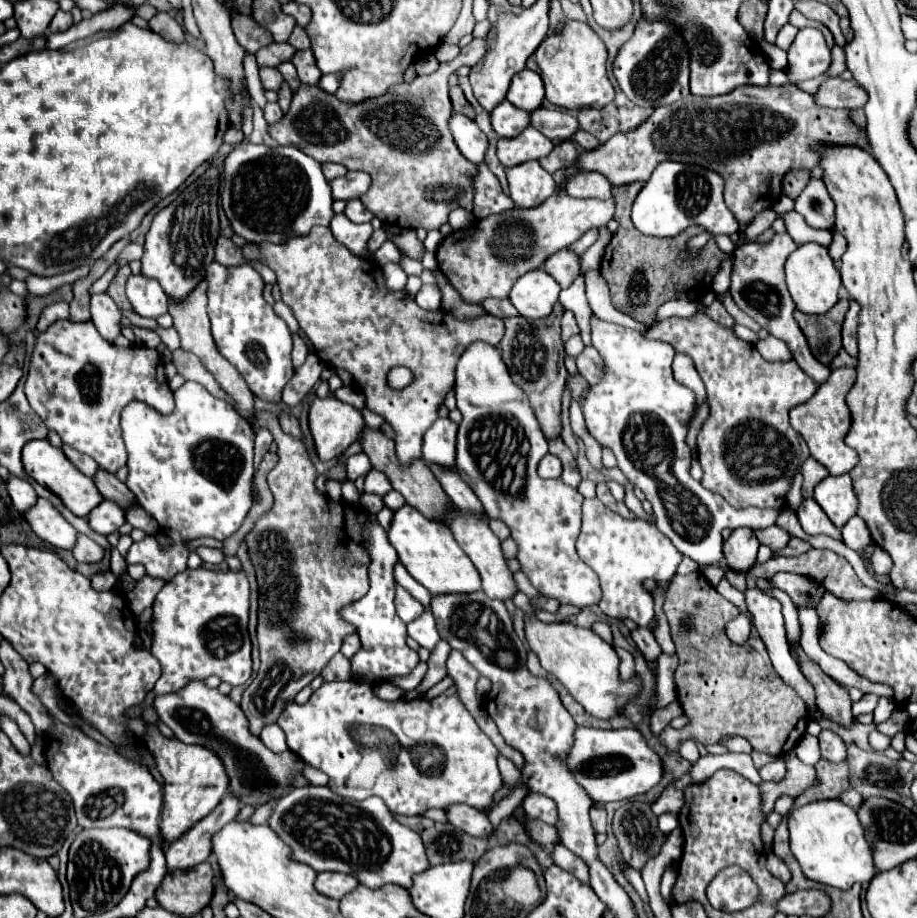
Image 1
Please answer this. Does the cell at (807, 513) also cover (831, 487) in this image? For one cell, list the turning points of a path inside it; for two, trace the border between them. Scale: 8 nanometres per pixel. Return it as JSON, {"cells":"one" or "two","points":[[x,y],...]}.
{"cells":"two","points":[[813,498],[821,506],[821,509],[823,509],[825,515],[829,517],[831,523],[840,528]]}

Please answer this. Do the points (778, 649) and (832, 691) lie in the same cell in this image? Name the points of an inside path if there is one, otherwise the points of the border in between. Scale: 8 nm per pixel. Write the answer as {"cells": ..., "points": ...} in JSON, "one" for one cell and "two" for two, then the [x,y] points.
{"cells":"two","points":[[791,647],[791,655],[794,658],[796,658],[801,673],[813,684],[813,687],[815,688],[818,709]]}

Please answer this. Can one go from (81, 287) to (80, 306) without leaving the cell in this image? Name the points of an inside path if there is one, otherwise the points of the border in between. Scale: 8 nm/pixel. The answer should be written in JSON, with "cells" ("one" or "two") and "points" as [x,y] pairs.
{"cells":"one","points":[[81,297]]}

